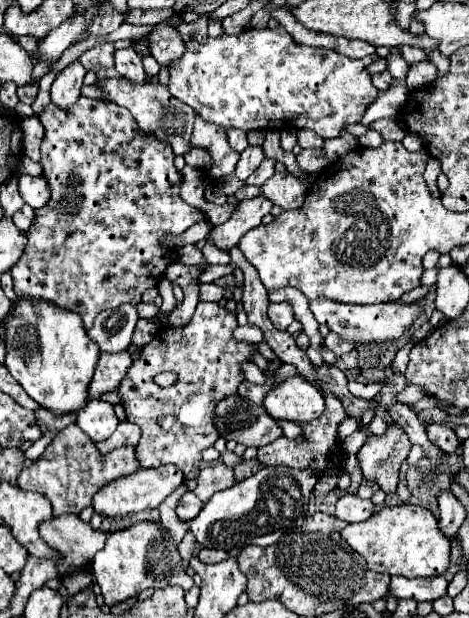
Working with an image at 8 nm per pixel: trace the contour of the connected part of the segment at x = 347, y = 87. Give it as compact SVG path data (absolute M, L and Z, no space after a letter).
M278 25L276 29L244 29L240 35L222 35L222 37L208 37L204 43L196 43L196 41L188 41L186 43L186 51L184 51L184 57L172 65L170 69L170 93L180 99L182 103L190 105L198 117L202 117L202 121L208 121L208 123L216 123L224 129L242 129L242 131L254 131L254 129L274 129L274 123L286 123L290 125L292 129L312 129L314 133L318 133L322 139L334 139L338 137L346 125L354 125L354 123L360 123L360 119L364 117L366 109L378 99L380 91L372 85L372 75L368 73L369 64L374 61L374 56L368 56L364 59L354 60L350 57L344 57L336 51L328 51L328 49L320 49L320 47L306 47L306 45L296 45L296 41L292 41L292 37L288 37L288 31Z

